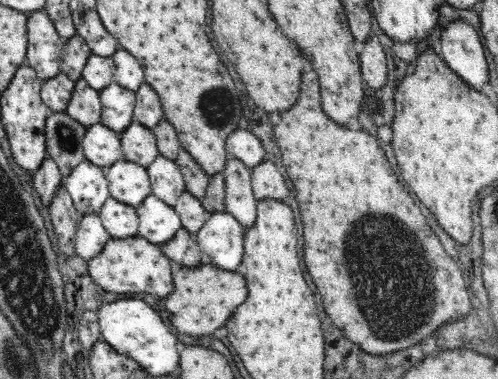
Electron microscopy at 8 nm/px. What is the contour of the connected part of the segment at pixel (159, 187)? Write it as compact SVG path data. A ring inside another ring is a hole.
M159 155L147 170L152 194L167 205L174 206L179 195L186 190L180 167L173 160Z

